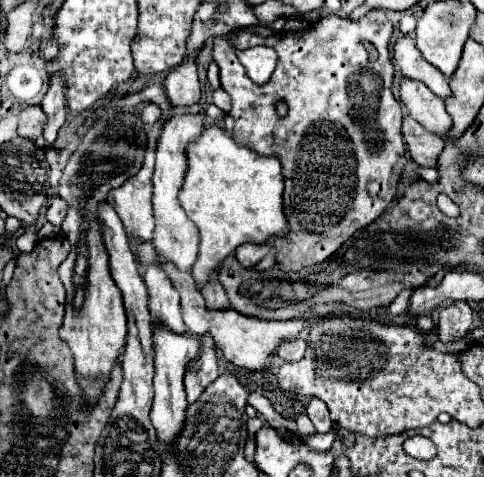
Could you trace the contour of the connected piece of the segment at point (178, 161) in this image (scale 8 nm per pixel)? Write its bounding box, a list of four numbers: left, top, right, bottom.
[152,113,204,269]

